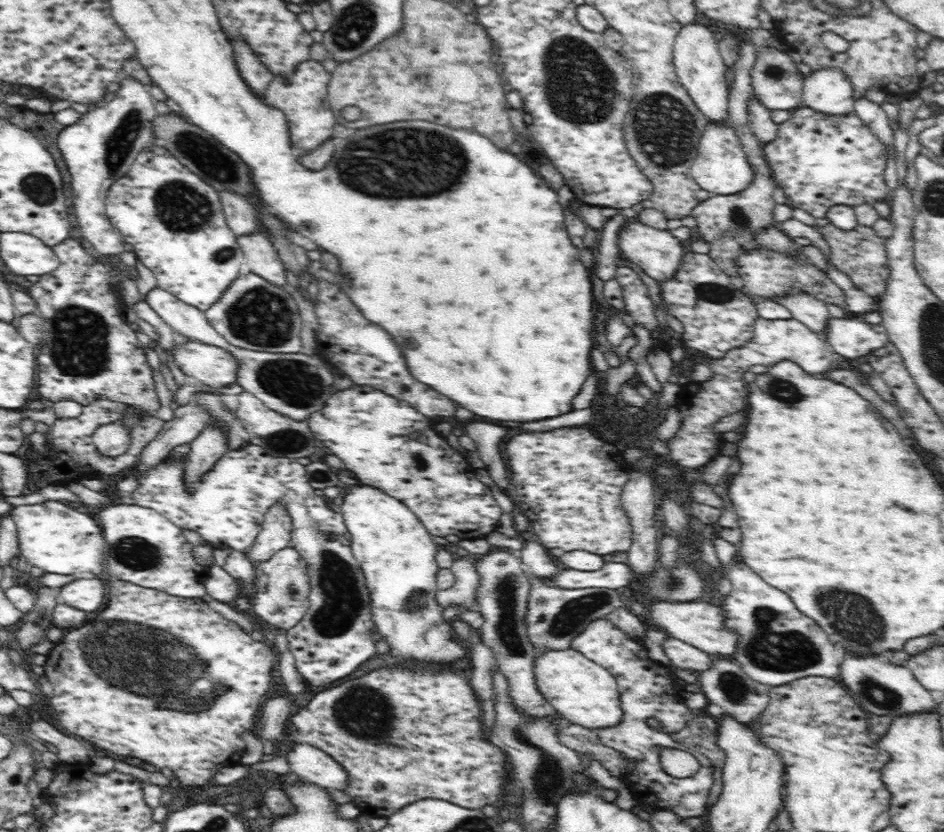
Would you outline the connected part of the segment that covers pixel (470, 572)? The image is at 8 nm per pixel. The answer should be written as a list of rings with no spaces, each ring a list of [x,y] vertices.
[[[464,557],[454,559],[449,568],[455,575],[454,586],[436,592],[436,601],[442,608],[448,605],[460,605],[472,609],[475,605],[475,592],[479,585],[479,576],[473,565]]]

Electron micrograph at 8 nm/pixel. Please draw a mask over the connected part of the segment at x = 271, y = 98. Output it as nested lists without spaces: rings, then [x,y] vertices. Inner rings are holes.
[[[310,58],[298,64],[290,76],[273,77],[264,94],[267,105],[280,109],[286,115],[292,152],[299,157],[300,163],[310,170],[324,168],[335,157],[337,150],[333,136],[336,117],[325,100],[330,78],[331,73],[323,67],[323,63]]]

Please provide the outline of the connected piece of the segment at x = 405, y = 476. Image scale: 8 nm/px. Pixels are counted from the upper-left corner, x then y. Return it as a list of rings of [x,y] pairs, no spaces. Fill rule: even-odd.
[[[360,386],[344,392],[335,390],[329,398],[322,410],[307,419],[308,425],[314,438],[342,460],[345,468],[354,472],[359,484],[379,488],[407,505],[431,535],[445,537],[447,534],[456,534],[470,540],[473,537],[485,537],[498,528],[503,511],[497,505],[494,494],[486,484],[476,480],[466,458],[448,446],[446,440],[432,430],[430,420],[426,420],[411,405],[374,388]]]

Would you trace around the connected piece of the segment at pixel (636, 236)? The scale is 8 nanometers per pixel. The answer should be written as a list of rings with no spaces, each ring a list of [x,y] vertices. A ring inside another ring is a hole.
[[[630,220],[629,222],[630,224],[626,224],[620,230],[620,238],[618,238],[620,256],[634,263],[636,268],[644,270],[648,276],[660,283],[672,279],[685,255],[682,241],[674,237],[668,229],[652,228],[638,221]]]

